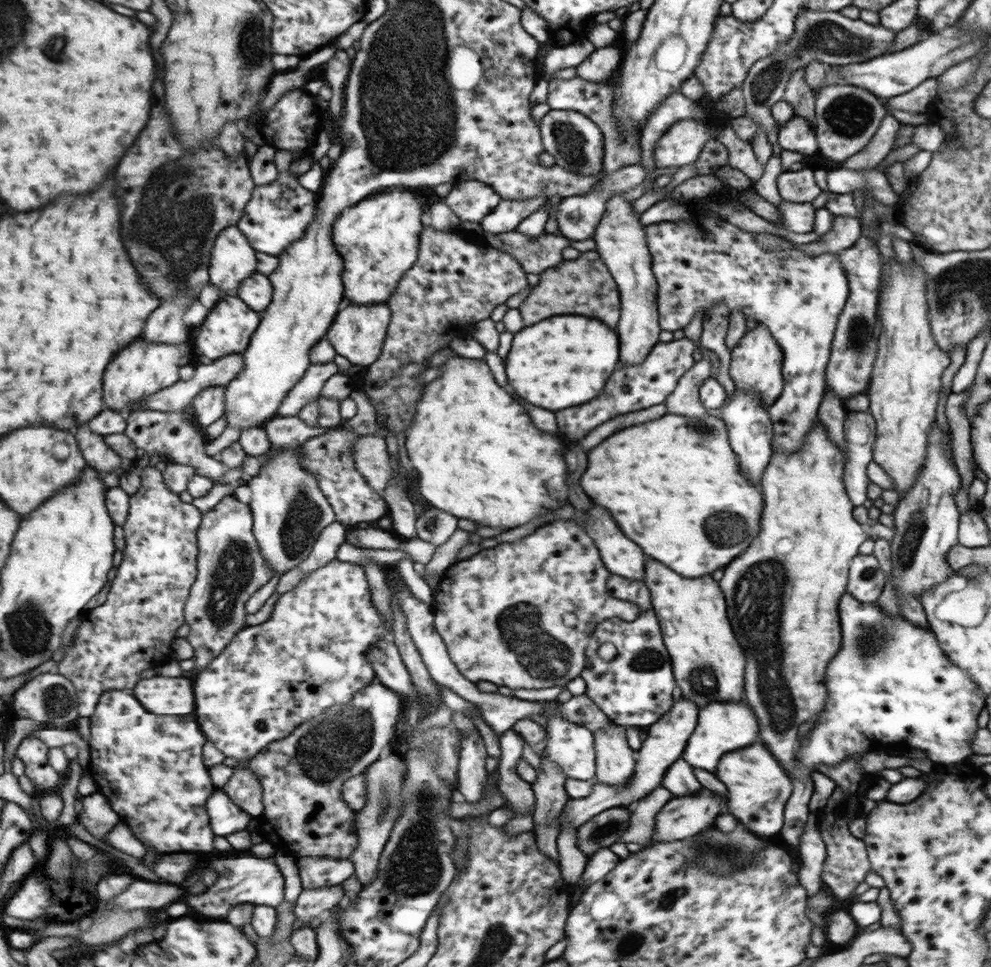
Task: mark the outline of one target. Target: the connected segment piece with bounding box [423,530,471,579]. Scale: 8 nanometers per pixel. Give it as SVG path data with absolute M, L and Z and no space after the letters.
M456 530L444 544L438 546L432 559L425 565L426 571L423 578L442 576L446 569L456 564L458 552L470 542L470 533L465 530Z

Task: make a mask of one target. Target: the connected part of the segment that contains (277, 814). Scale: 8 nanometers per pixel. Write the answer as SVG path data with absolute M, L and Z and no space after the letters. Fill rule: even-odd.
M375 681L368 687L362 688L362 691L354 696L354 700L351 704L330 708L329 711L324 712L324 714L313 719L310 723L302 724L302 726L297 728L288 738L272 743L269 748L266 748L266 751L258 754L257 758L252 759L250 767L254 770L253 774L262 782L264 788L266 812L261 818L260 828L263 831L265 840L275 845L277 849L298 859L304 858L304 856L330 856L330 858L340 858L340 860L344 860L344 858L351 859L354 854L354 848L357 848L358 845L358 832L356 828L356 811L350 807L350 803L346 801L346 797L344 796L345 787L354 776L364 774L365 769L369 767L372 762L378 760L378 754L382 752L382 748L390 742L390 738L392 738L392 734L394 734L394 726L396 726L398 714L400 714L398 694L390 688L386 688L384 685L380 684L380 682ZM280 754L286 754L286 756L290 757L288 765L284 766L284 764L280 764L280 760L278 760Z

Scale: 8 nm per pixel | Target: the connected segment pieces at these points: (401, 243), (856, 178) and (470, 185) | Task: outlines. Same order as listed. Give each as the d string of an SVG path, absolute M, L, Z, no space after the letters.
M394 188L370 196L370 200L362 200L350 212L340 216L333 237L346 262L347 303L366 306L387 303L392 298L400 278L416 262L424 204L426 200L422 196Z
M832 169L827 177L828 192L833 194L850 194L854 190L874 192L877 200L884 206L898 202L897 194L891 188L884 172L874 170L854 171L852 169Z
M476 180L454 185L443 200L461 222L475 224L482 222L500 202L502 199L490 186Z

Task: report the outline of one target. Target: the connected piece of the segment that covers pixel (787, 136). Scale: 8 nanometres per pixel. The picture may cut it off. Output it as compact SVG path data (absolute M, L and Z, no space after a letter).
M792 116L778 132L778 142L783 150L798 152L804 156L818 153L817 134L808 120Z

